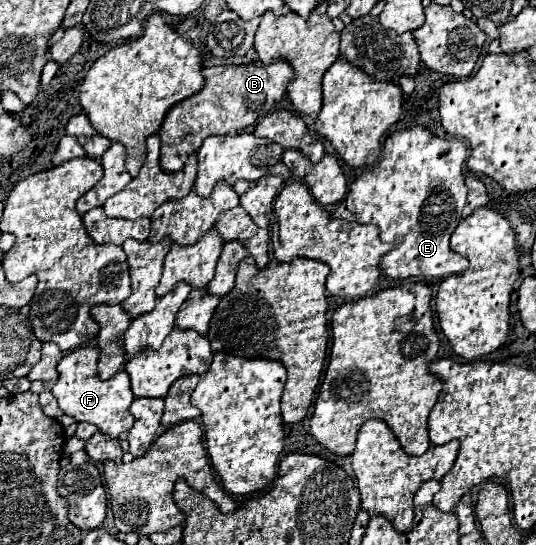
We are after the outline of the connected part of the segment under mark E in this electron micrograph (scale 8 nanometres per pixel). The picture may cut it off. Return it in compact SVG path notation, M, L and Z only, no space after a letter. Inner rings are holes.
M401 128L387 136L387 140L383 142L383 158L373 168L367 168L351 184L345 200L337 204L331 216L349 222L379 226L383 242L393 242L397 236L403 236L403 242L381 258L381 270L389 278L409 278L409 276L447 278L449 274L461 274L469 264L467 258L459 256L449 248L449 236L461 222L461 210L465 206L465 196L467 196L467 186L463 182L465 158L467 158L467 148L459 138L451 138L451 136L443 138L427 128Z

